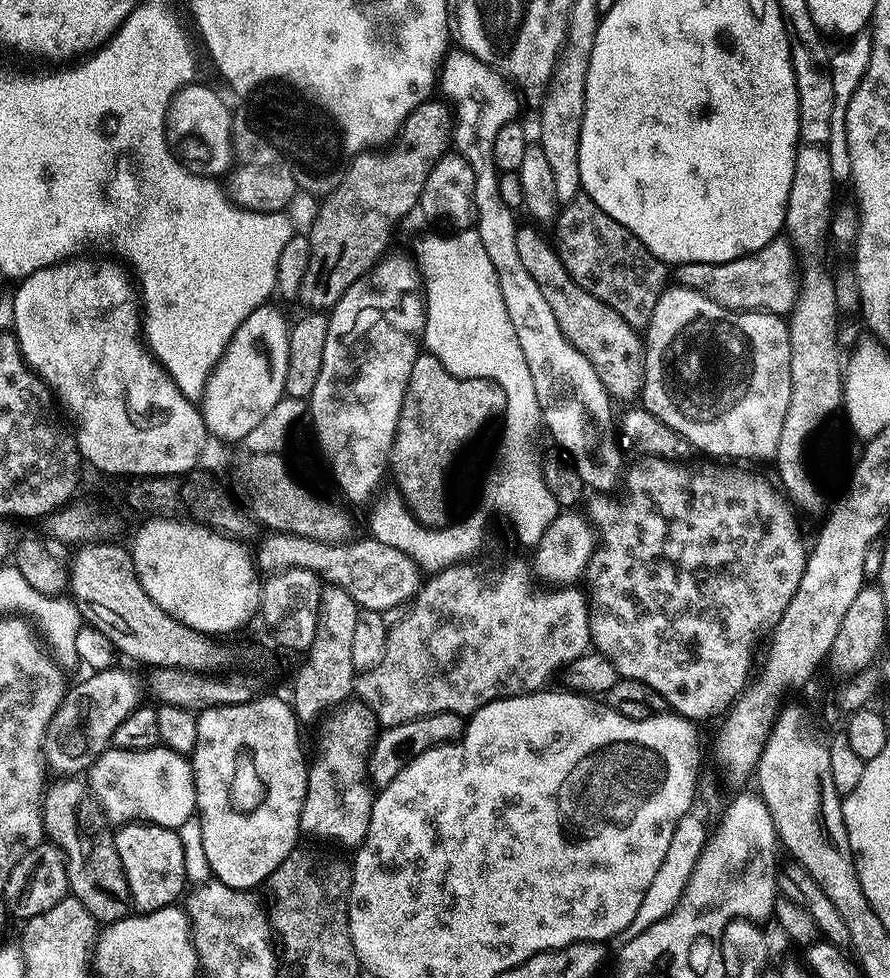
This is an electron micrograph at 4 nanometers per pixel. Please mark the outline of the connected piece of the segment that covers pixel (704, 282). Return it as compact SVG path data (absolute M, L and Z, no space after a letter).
M777 238L771 240L762 250L751 252L737 260L725 264L711 264L710 262L690 262L677 264L674 268L674 280L681 288L693 288L698 294L718 302L718 306L729 308L732 312L773 312L775 316L784 316L791 313L792 303L796 300L798 291L798 276L792 272L794 249L787 239Z

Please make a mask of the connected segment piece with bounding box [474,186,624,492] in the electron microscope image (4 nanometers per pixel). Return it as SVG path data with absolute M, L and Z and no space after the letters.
M495 186L477 187L475 202L474 227L490 262L494 262L494 274L498 274L498 290L502 290L510 326L514 326L514 334L518 334L518 346L522 346L530 378L534 378L543 427L546 432L548 428L556 439L556 446L569 456L585 487L596 492L611 491L615 484L617 487L624 470L614 416L612 420L614 401L606 386L602 386L602 378L594 374L594 366L590 366L584 355L574 350L566 334L562 334L562 326L558 326L554 310L550 310L542 290L538 290L538 282L534 282L526 266L522 266L516 237L517 213L502 202Z

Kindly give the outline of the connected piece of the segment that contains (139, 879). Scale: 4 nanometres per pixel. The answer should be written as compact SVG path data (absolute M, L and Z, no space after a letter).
M133 822L119 825L114 832L118 858L122 858L122 870L126 870L126 882L130 886L132 907L143 914L171 908L185 895L186 861L182 859L182 838L174 828L157 824Z

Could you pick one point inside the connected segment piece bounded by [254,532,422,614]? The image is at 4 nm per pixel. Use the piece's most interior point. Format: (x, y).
(379, 577)

